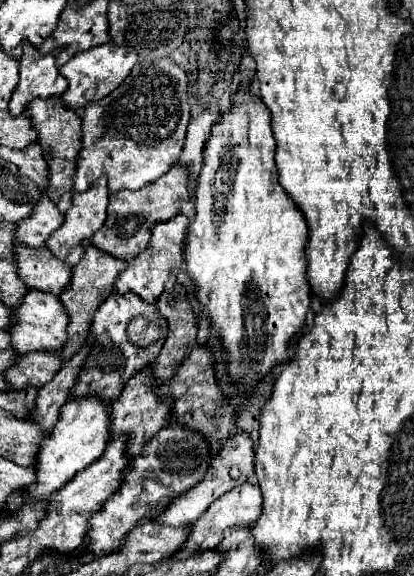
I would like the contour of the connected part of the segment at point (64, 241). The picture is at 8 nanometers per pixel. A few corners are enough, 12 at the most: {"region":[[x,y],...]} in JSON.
{"region":[[107,175],[75,193],[47,249],[67,265],[105,223]]}

